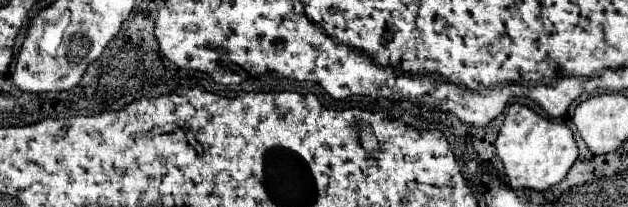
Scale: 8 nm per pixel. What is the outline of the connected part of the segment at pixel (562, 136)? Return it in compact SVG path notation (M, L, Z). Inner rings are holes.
M520 103L510 105L500 135L496 139L496 151L504 163L510 187L514 189L528 187L536 191L546 191L552 185L560 183L578 159L578 145L568 125L550 121Z

